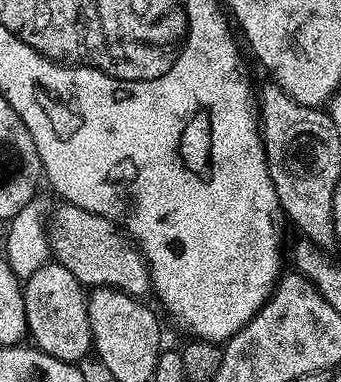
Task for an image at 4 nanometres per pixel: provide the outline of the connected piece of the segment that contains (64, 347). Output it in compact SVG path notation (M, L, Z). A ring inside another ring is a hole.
M46 262L24 281L22 287L28 335L32 343L57 360L82 363L82 358L93 350L88 326L88 297L83 284L63 265Z

